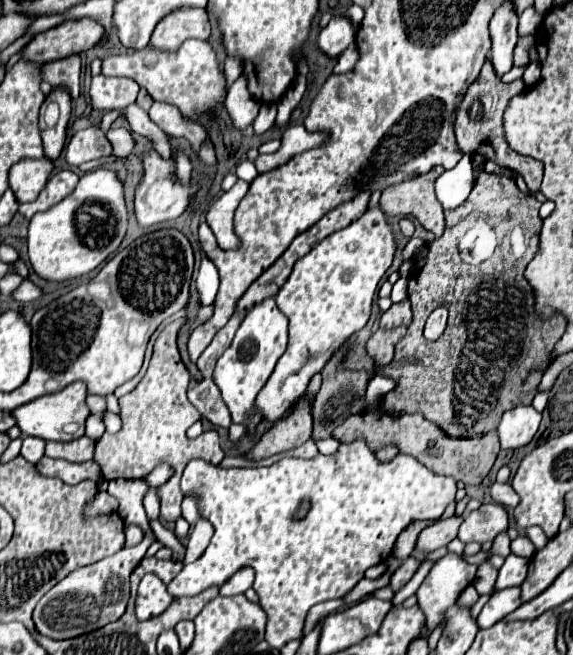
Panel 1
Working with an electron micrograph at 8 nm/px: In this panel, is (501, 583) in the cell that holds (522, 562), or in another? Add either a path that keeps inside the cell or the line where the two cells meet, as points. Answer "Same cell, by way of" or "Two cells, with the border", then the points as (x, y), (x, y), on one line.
Same cell, by way of (504, 571)

